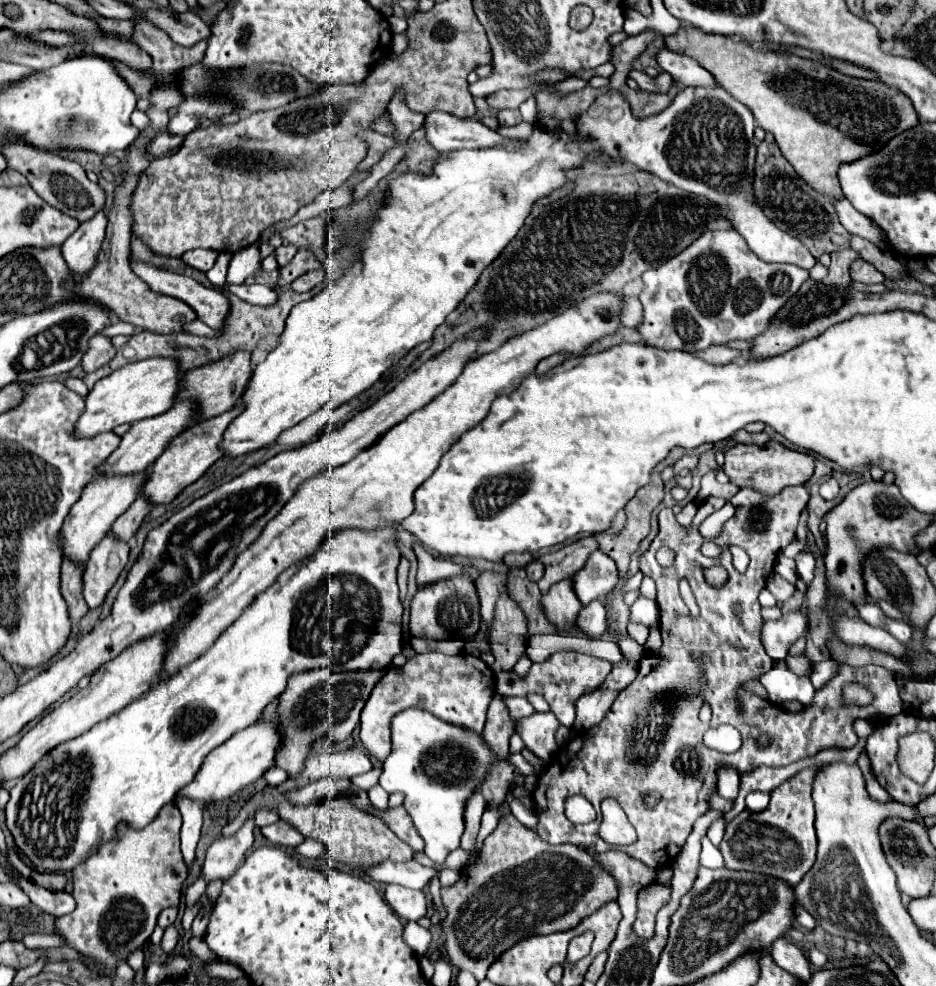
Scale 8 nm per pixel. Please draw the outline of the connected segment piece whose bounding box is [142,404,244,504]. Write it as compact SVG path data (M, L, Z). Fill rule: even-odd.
M236 404L236 408L220 416L214 416L210 420L204 420L202 424L196 424L188 432L184 432L184 436L178 436L176 440L172 440L172 444L164 450L164 454L152 466L148 466L148 480L142 486L142 494L152 496L152 504L168 504L186 486L196 482L218 458L224 456L224 452L220 450L220 444L224 440L222 438L224 430L240 412L244 412L244 404Z

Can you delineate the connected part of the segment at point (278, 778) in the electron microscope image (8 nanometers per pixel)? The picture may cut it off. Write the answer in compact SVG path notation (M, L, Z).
M274 766L274 768L270 768L270 770L264 774L264 778L266 778L266 782L268 782L268 784L276 786L276 784L282 784L284 780L288 780L288 774L286 774L282 768Z

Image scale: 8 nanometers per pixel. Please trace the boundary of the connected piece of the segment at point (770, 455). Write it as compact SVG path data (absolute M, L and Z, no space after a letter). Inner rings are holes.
M774 440L766 442L764 446L736 444L724 456L726 456L726 462L724 462L722 470L730 478L730 484L734 484L736 488L758 490L768 498L776 496L780 490L784 490L788 486L802 486L802 484L810 482L810 478L814 474L814 458L810 454L790 450Z

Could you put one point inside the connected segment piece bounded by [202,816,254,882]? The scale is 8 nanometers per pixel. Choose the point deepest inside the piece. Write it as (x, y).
(224, 855)

